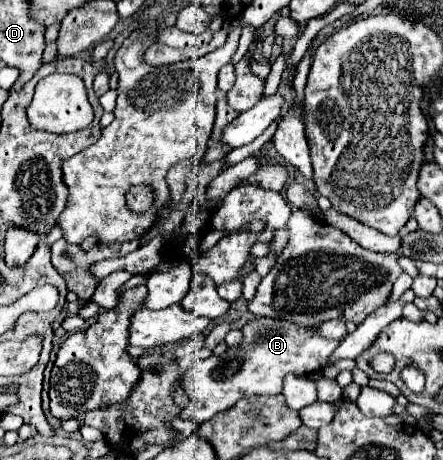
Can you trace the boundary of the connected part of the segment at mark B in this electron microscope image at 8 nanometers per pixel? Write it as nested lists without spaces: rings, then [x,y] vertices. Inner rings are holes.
[[[255,318],[243,326],[243,344],[239,348],[227,350],[221,358],[209,356],[195,368],[187,370],[183,386],[189,396],[189,404],[179,412],[179,418],[203,424],[245,396],[279,394],[287,374],[309,376],[321,372],[329,364],[329,356],[337,346],[337,340],[325,340],[313,328],[287,320]]]

